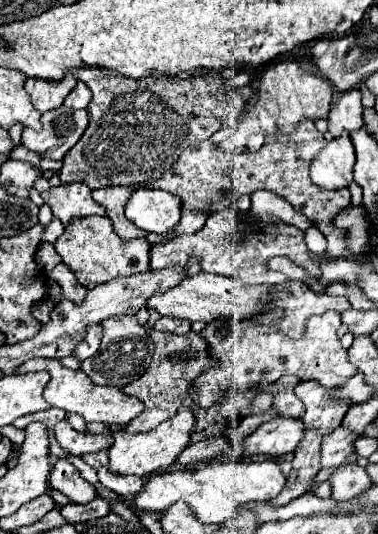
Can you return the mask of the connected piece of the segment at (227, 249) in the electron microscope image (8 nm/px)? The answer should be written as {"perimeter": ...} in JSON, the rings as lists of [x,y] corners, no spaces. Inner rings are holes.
{"perimeter":[[[226,209],[220,213],[210,213],[206,219],[206,225],[194,233],[194,235],[184,235],[170,239],[166,243],[156,243],[152,245],[150,253],[150,269],[164,269],[172,265],[188,265],[190,255],[198,255],[202,259],[202,271],[206,273],[218,273],[218,275],[230,275],[238,281],[248,281],[250,285],[264,283],[268,269],[264,267],[270,257],[276,255],[286,255],[294,263],[306,267],[312,277],[320,277],[318,265],[312,261],[308,255],[306,243],[304,243],[304,233],[298,227],[292,225],[260,225],[254,221],[254,225],[246,221],[238,221],[236,209]]]}

